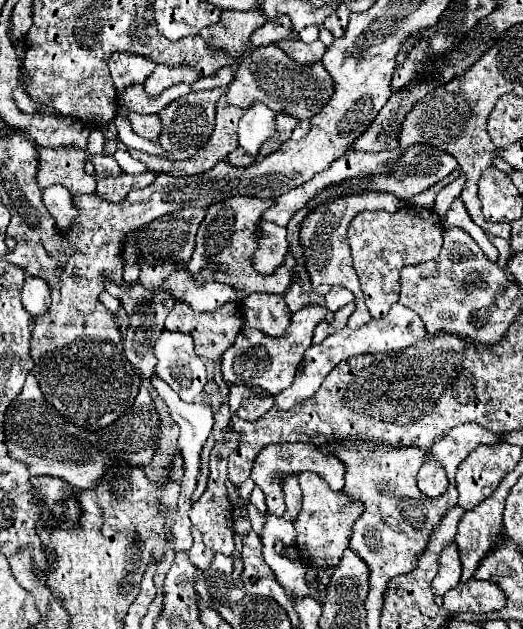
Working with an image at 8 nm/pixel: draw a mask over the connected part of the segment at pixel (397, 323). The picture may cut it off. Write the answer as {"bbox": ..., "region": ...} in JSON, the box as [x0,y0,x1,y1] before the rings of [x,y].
{"bbox":[272,304,428,410],"region":[[[394,304],[384,318],[370,320],[366,326],[362,326],[358,330],[338,330],[338,332],[330,334],[328,338],[324,338],[324,342],[312,344],[304,352],[306,368],[304,368],[302,376],[296,376],[290,388],[282,390],[280,394],[274,394],[274,406],[272,408],[276,408],[276,410],[290,410],[294,404],[310,398],[320,388],[320,384],[324,382],[324,378],[328,376],[328,372],[338,362],[342,362],[346,358],[360,356],[360,354],[374,354],[374,352],[400,352],[400,350],[406,350],[412,344],[424,340],[426,336],[428,336],[428,332],[424,330],[422,318],[416,316],[412,310],[408,310],[402,304]]]}

